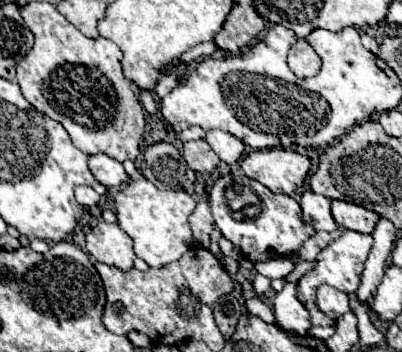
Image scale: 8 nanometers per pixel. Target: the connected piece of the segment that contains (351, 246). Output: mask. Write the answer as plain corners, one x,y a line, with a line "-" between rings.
345,230
339,240
335,240
333,244
329,244
325,250
319,252
315,270
299,280
299,294
297,294
297,296
299,296
299,300
305,304
305,308
309,308
309,312
311,312
311,322
313,322
315,326
331,326
331,324
333,324
333,320
327,318
323,312
317,312
317,308
315,308
315,304
313,304
315,290
317,290
321,284
329,284
329,286
333,286
333,288
337,288
337,290
343,290
343,292
355,292
357,286
359,286
361,272
363,272
365,256
369,254
369,248
371,248
371,246
373,246
371,234
361,234
361,232

